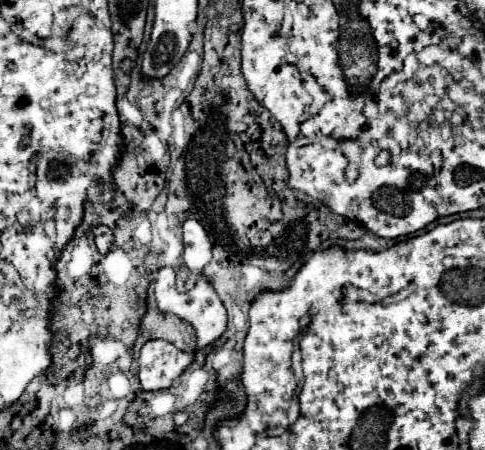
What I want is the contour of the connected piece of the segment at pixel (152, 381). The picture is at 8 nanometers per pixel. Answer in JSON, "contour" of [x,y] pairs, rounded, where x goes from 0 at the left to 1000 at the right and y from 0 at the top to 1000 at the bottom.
{"contour":[[[340,758],[334,778],[313,778],[313,769],[293,769],[289,778],[289,853],[297,867],[334,867],[351,862],[359,840],[396,804],[396,787],[365,778],[357,764]]]}

